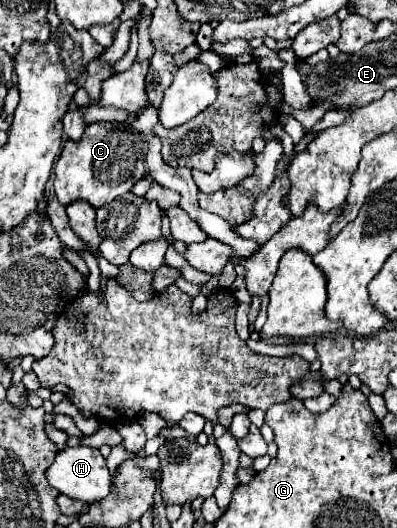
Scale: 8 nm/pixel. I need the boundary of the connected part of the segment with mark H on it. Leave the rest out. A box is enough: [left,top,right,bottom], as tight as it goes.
[46,446,112,504]

